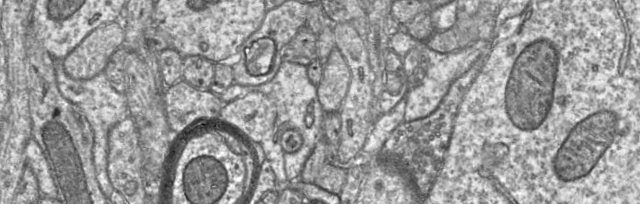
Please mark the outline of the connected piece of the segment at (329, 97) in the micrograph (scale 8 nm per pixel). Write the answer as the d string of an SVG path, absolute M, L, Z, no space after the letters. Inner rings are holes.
M335 47L323 67L323 77L317 85L319 102L327 113L339 113L351 80L350 68L340 50Z

